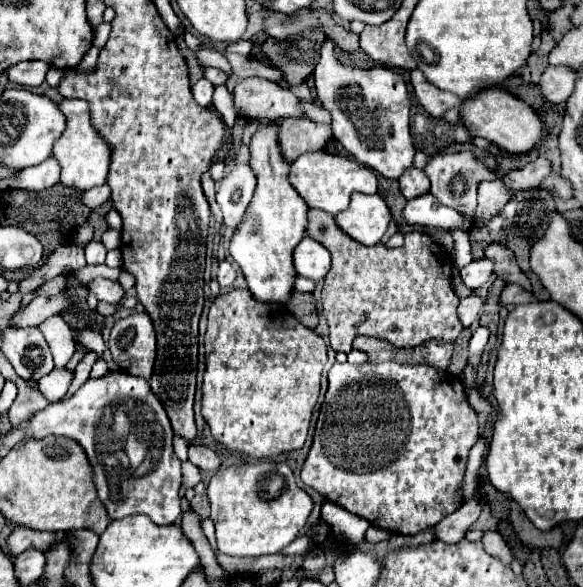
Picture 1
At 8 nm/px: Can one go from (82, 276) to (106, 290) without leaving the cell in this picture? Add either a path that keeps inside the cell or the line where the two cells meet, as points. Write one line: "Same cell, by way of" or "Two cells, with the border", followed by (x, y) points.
Two cells, with the border (87, 288), (89, 282), (92, 282), (94, 281), (94, 279), (97, 278), (118, 280)

